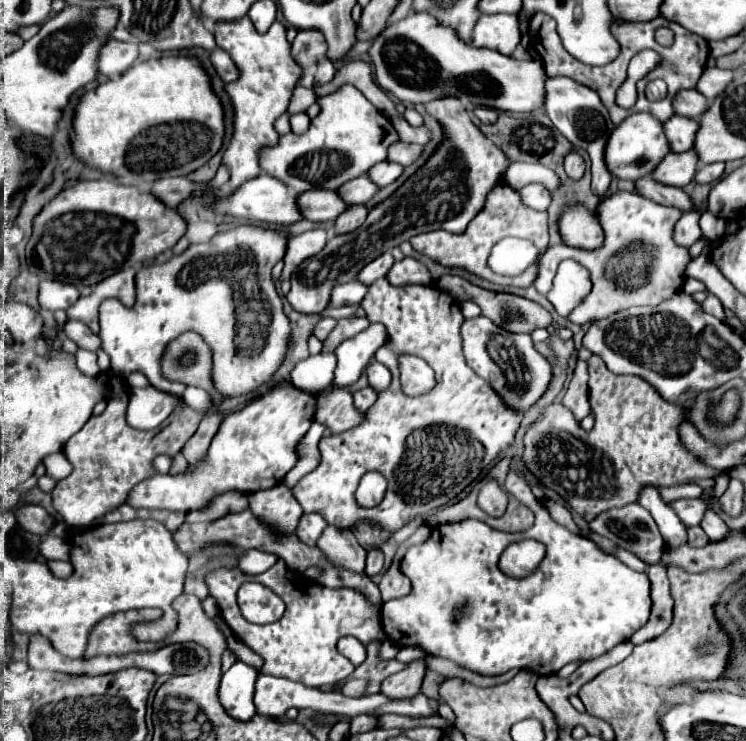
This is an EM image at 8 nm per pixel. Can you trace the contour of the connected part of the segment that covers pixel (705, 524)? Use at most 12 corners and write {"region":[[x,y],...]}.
{"region":[[706,512],[700,526],[714,542],[730,530],[714,512]]}

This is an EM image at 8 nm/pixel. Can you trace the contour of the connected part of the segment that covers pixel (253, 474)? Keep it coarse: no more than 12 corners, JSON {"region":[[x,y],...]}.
{"region":[[288,380],[222,418],[192,474],[128,504],[190,512],[280,484],[318,400]]}

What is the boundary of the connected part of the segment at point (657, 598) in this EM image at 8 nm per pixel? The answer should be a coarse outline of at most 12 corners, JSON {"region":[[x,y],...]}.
{"region":[[664,564],[650,566],[652,612],[630,638],[660,636],[672,624],[674,600]]}

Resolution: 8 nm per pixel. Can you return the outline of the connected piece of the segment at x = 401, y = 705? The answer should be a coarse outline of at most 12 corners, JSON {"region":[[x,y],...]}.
{"region":[[288,678],[256,680],[256,710],[280,718],[288,708],[346,716],[430,716],[438,700],[418,694],[348,698]]}

